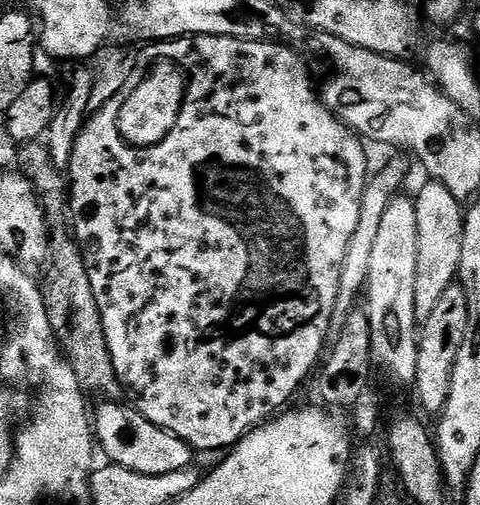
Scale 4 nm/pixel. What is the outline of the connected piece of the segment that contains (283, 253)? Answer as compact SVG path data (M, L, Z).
M184 35L180 39L152 41L141 46L144 48L136 59L134 57L136 65L148 67L160 60L171 61L187 76L187 91L177 123L165 139L153 147L132 147L120 135L117 112L111 111L108 105L101 106L93 110L84 122L84 128L74 141L70 165L66 168L70 184L70 227L76 244L84 254L90 285L94 285L94 297L98 297L106 345L110 345L110 357L121 388L127 394L129 391L136 395L130 399L131 406L140 411L146 421L174 433L197 452L223 452L235 447L241 437L249 435L255 427L287 408L288 398L303 385L304 378L315 367L317 370L332 331L342 260L346 257L354 229L358 229L362 197L370 178L368 155L360 144L363 143L361 136L351 131L324 104L318 87L312 84L309 60L295 46L280 41L264 42L268 41L235 39L232 35Z

